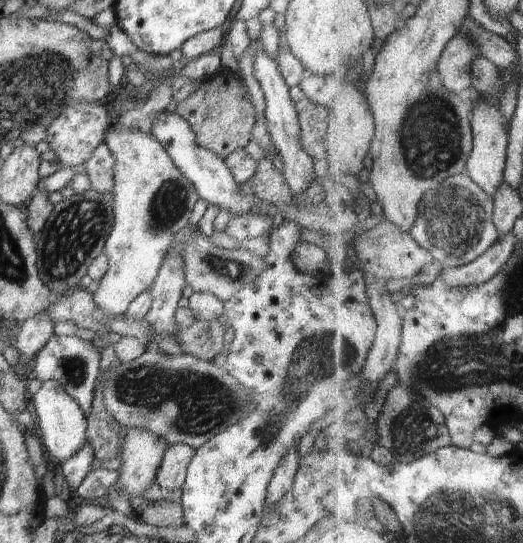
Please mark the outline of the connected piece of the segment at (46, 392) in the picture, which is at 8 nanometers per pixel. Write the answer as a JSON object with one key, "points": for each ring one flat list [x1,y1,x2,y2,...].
{"points":[[56,380,43,381,36,395,30,398,30,407,34,410,38,436,44,445,45,452,58,465,83,448,88,426,86,416,77,402,69,396,68,391,63,390,62,384]]}

